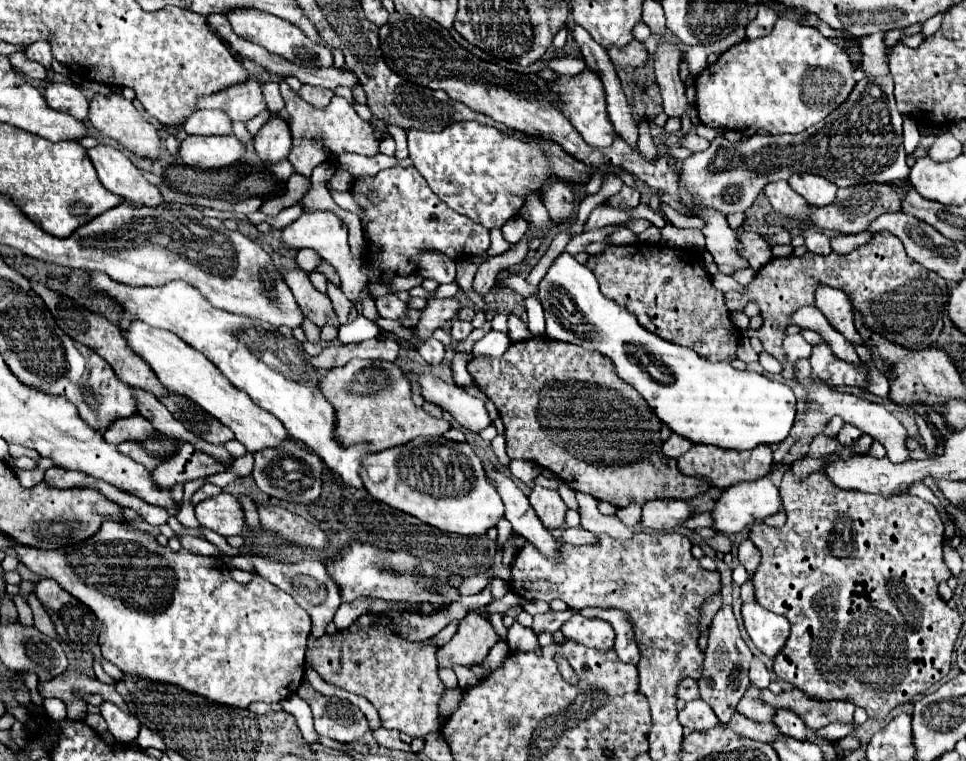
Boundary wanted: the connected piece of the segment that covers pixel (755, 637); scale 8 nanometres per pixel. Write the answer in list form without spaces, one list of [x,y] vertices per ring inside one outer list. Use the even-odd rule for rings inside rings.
[[[758,602],[742,604],[742,618],[754,646],[768,658],[774,658],[788,640],[790,634],[788,620],[784,616],[768,612]]]

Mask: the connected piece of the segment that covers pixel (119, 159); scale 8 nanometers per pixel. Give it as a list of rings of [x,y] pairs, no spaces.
[[[98,144],[88,150],[88,158],[94,164],[102,186],[134,206],[158,206],[164,198],[156,186],[152,186],[142,172],[132,164],[132,160],[122,154],[116,146]]]

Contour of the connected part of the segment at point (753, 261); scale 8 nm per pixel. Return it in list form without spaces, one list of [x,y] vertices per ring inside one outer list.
[[[740,232],[738,234],[738,252],[750,262],[750,266],[754,270],[760,270],[770,258],[770,246],[766,244],[766,240],[754,232]]]

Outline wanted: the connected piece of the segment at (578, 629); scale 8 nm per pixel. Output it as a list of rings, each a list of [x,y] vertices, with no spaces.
[[[574,612],[572,618],[562,626],[562,634],[572,642],[598,650],[612,650],[614,646],[614,630],[608,622],[598,618],[584,618],[578,612]]]

